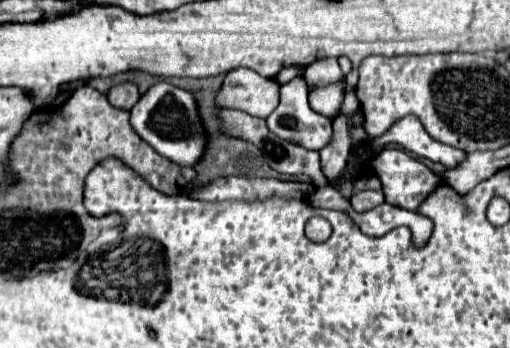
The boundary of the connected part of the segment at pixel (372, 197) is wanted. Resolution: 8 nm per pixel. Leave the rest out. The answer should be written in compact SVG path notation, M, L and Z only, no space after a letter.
M359 192L350 198L350 203L358 213L369 212L377 204L383 204L383 192Z

